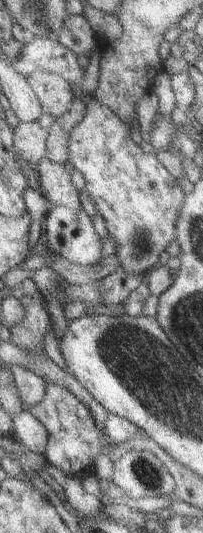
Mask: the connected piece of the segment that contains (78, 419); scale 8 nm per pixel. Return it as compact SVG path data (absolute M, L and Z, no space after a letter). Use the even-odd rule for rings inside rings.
M50 381L44 382L44 389L44 395L38 403L28 407L28 413L40 421L40 425L46 432L47 439L42 453L45 461L72 477L84 478L93 474L93 460L98 455L113 457L117 452L104 447L104 439L102 439L98 427L94 425L90 411L84 405L80 405L80 401L68 393L68 390L54 385Z

